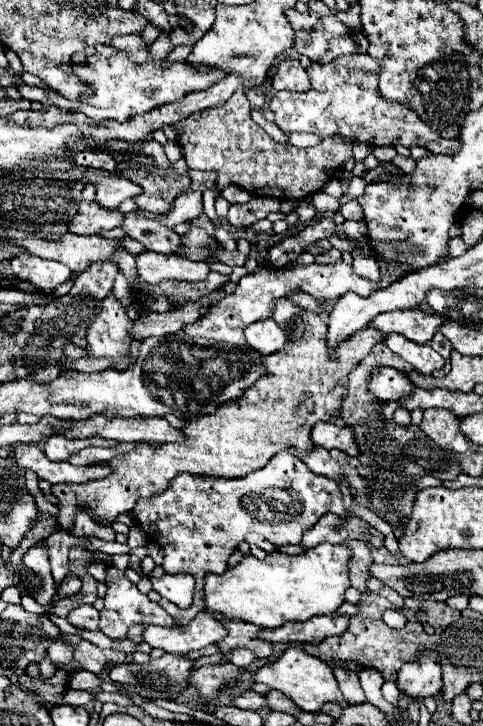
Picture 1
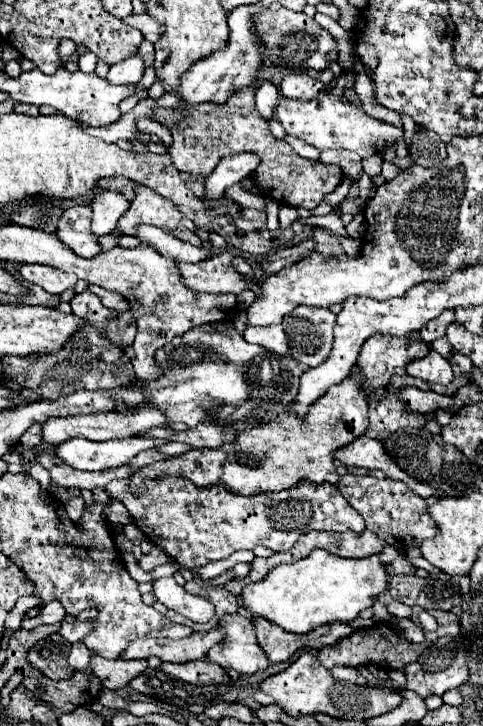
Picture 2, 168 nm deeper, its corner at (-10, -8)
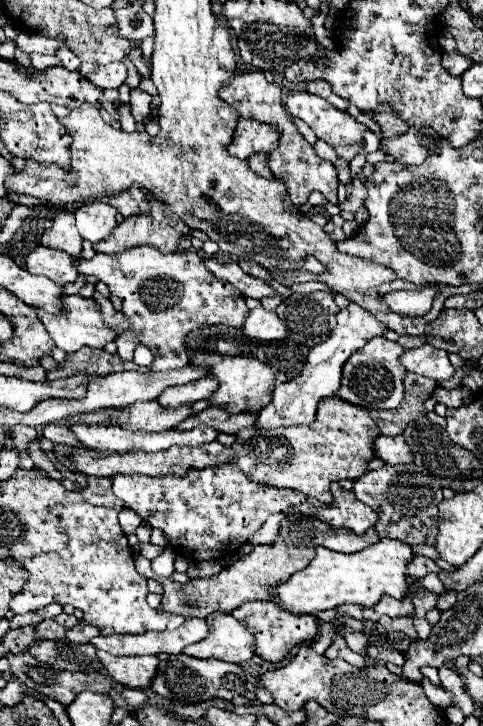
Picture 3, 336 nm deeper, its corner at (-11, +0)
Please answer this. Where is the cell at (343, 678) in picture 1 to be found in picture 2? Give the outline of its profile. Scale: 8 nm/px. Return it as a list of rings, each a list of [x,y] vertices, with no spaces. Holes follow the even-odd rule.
[[[335,666],[335,668],[331,668],[331,674],[333,674],[335,678],[353,680],[353,682],[357,682],[359,686],[365,686],[365,684],[367,684],[367,680],[357,672],[357,668],[351,668],[351,666]]]

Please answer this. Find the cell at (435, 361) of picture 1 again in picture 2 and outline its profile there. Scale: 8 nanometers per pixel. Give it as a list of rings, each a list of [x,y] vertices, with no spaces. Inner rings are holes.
[[[429,350],[427,356],[407,364],[407,374],[415,376],[415,378],[421,378],[429,384],[437,382],[437,384],[443,384],[443,386],[453,380],[451,364],[441,354],[437,354],[435,350]]]

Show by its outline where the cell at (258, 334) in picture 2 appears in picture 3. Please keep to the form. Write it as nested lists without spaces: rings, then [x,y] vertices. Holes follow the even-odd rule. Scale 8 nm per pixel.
[[[262,306],[250,310],[242,330],[248,338],[254,338],[254,340],[270,342],[270,340],[284,340],[286,338],[284,322],[276,316],[276,312],[264,310]]]

